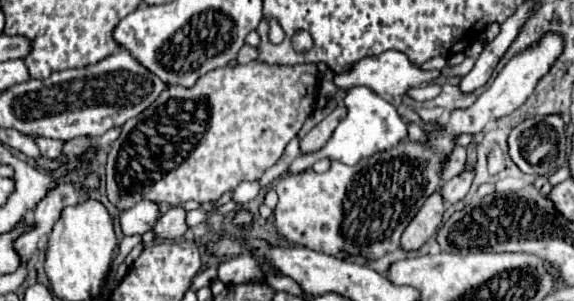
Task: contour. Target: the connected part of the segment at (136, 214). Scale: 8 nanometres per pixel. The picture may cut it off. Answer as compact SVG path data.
M141 200L121 214L121 230L123 234L145 234L147 230L151 230L151 226L155 226L159 214L161 206L157 202Z

